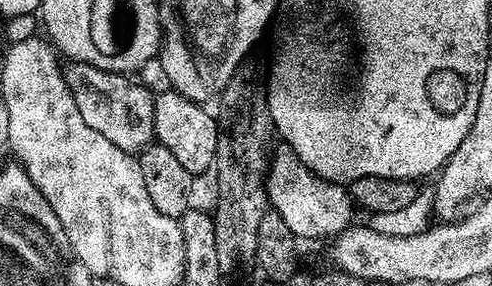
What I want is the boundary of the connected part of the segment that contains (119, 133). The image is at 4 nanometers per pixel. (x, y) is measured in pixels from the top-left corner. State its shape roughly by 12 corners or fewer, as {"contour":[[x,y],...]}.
{"contour":[[68,64],[81,119],[135,155],[155,141],[155,97],[122,73]]}

